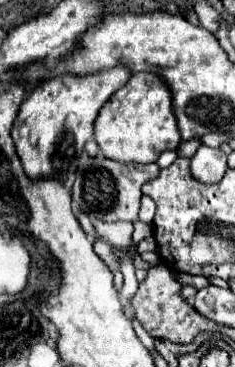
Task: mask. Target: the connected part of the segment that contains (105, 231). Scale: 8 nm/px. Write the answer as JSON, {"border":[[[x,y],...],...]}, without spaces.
{"border":[[[93,220],[95,224],[95,230],[101,238],[109,240],[113,246],[117,248],[123,248],[127,252],[133,252],[133,244],[131,244],[131,232],[133,232],[133,224],[129,222],[99,222],[99,220]]]}

